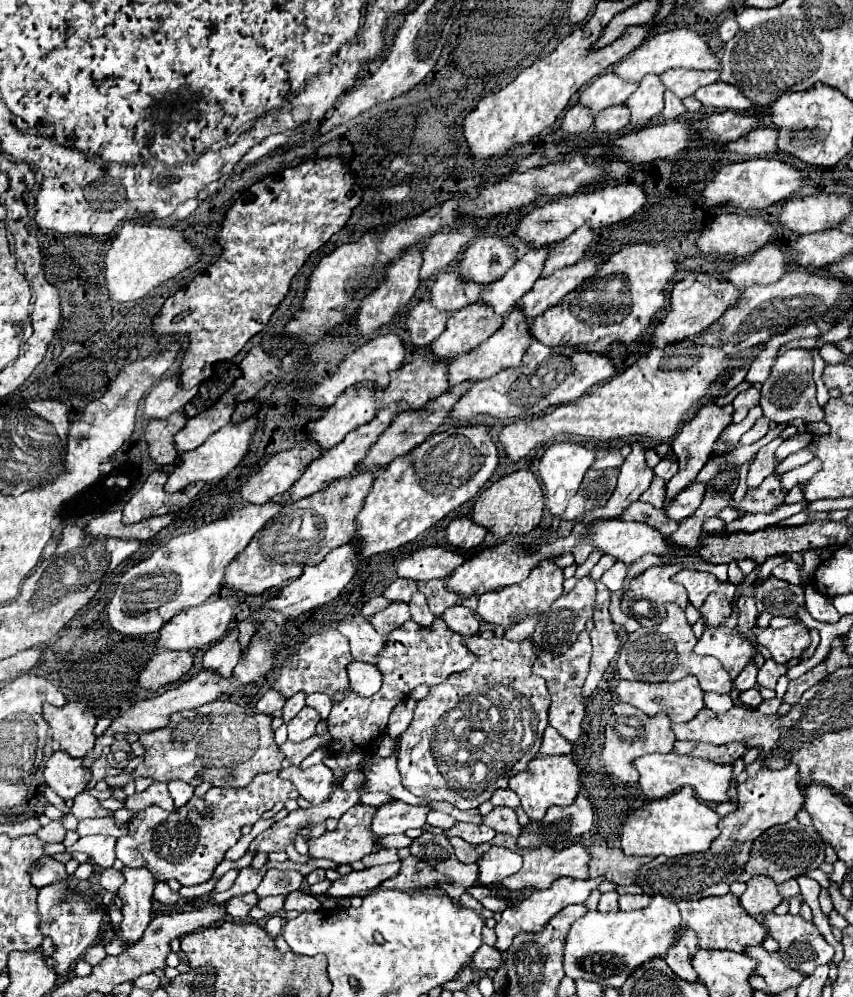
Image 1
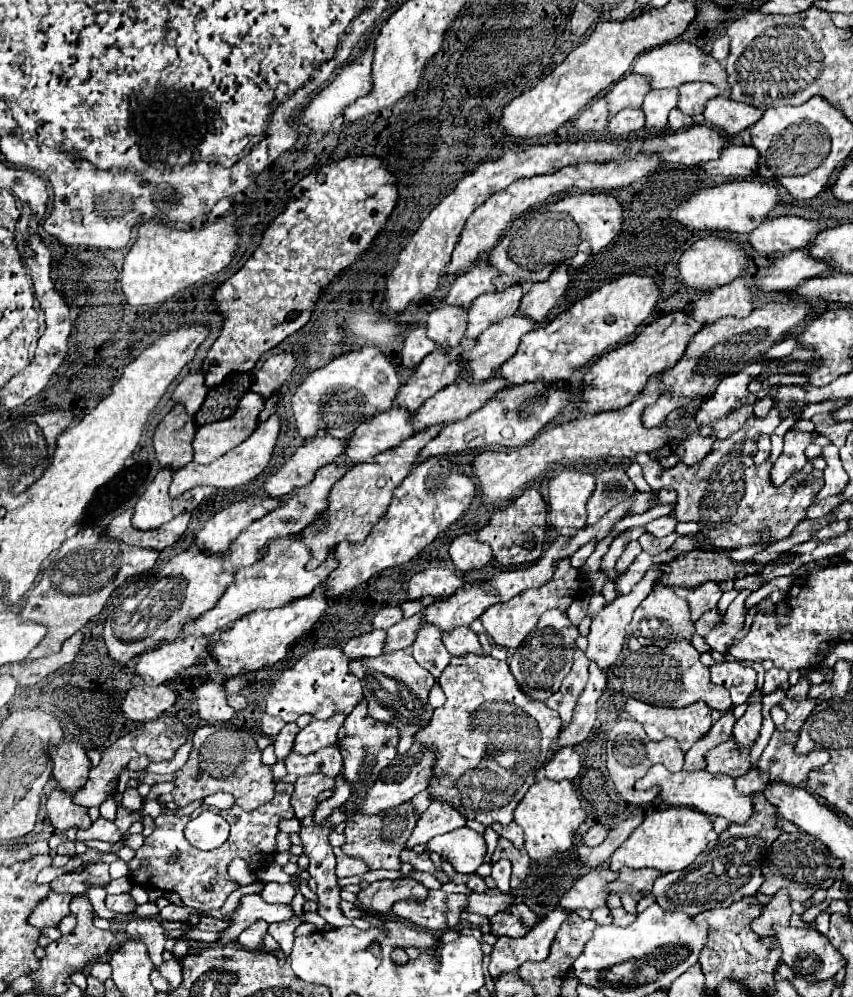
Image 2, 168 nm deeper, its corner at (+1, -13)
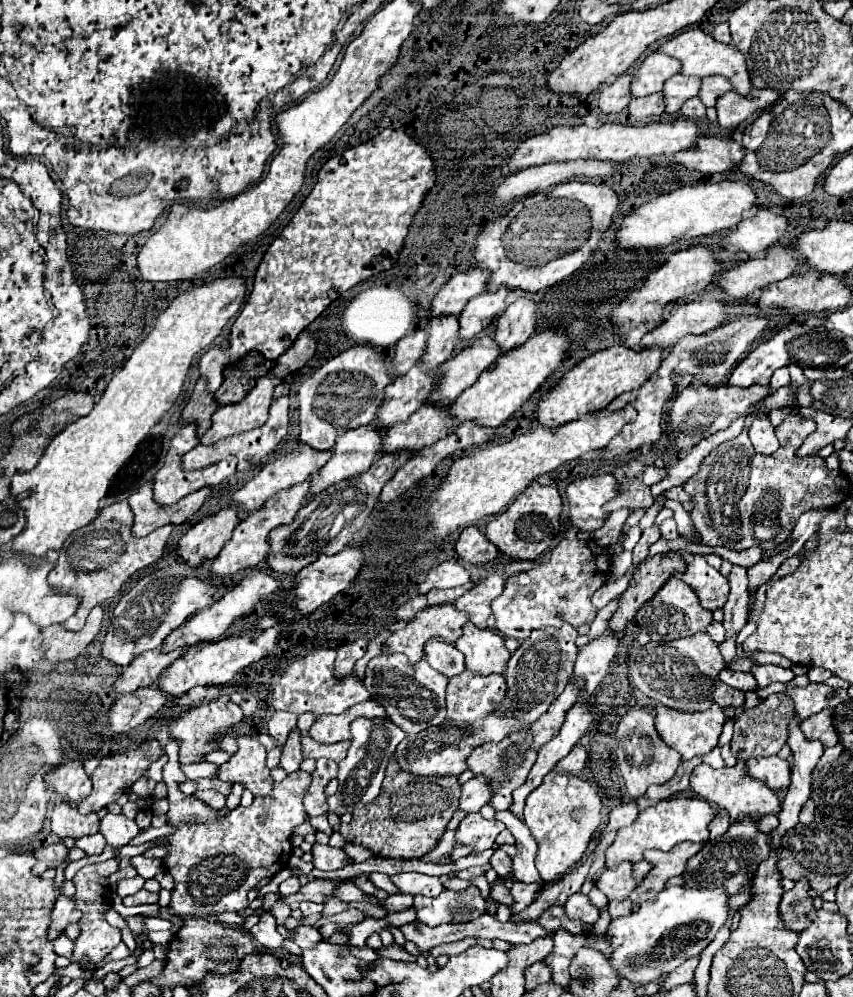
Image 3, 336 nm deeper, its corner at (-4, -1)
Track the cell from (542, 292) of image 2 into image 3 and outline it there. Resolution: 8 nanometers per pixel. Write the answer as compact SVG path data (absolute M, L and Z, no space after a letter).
M524 294L498 318L494 332L494 342L500 348L500 354L522 346L536 330L536 302L530 294Z

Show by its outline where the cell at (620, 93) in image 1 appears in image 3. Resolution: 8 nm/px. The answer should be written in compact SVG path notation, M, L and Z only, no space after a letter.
M662 52L648 54L636 72L636 82L632 82L634 96L648 96L664 90L664 82L680 72L680 60L666 56Z

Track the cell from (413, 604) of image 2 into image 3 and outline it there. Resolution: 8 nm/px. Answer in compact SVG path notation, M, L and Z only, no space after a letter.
M468 582L460 588L450 588L450 590L430 590L430 594L426 596L428 598L428 604L430 606L438 606L438 604L452 604L456 602L466 590L470 590L474 586L474 582Z

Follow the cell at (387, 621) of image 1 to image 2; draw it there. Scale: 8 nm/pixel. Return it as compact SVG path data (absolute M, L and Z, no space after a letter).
M371 630L367 634L351 638L345 644L343 652L347 654L349 660L365 658L365 656L379 656L379 654L383 654L385 642L387 642L387 632L385 630Z

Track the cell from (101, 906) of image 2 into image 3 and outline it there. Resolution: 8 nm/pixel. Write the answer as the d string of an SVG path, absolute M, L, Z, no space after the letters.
M120 943L120 944L118 944L118 946L116 946L116 948L114 948L112 950L112 952L108 956L106 956L106 958L104 958L104 960L97 963L95 965L95 968L96 969L101 968L113 960L124 959L127 956L129 956L130 954L131 954L131 951L127 948L127 946L124 943Z

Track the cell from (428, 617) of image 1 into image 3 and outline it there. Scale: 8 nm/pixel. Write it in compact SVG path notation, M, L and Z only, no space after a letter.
M428 642L426 662L446 678L464 672L464 656L456 650L456 646L448 646L446 642Z

